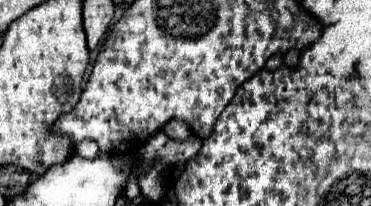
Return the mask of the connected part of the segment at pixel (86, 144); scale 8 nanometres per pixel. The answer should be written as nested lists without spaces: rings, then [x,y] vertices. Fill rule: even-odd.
[[[84,140],[76,146],[76,154],[84,158],[96,158],[98,156],[98,144],[92,140]]]

